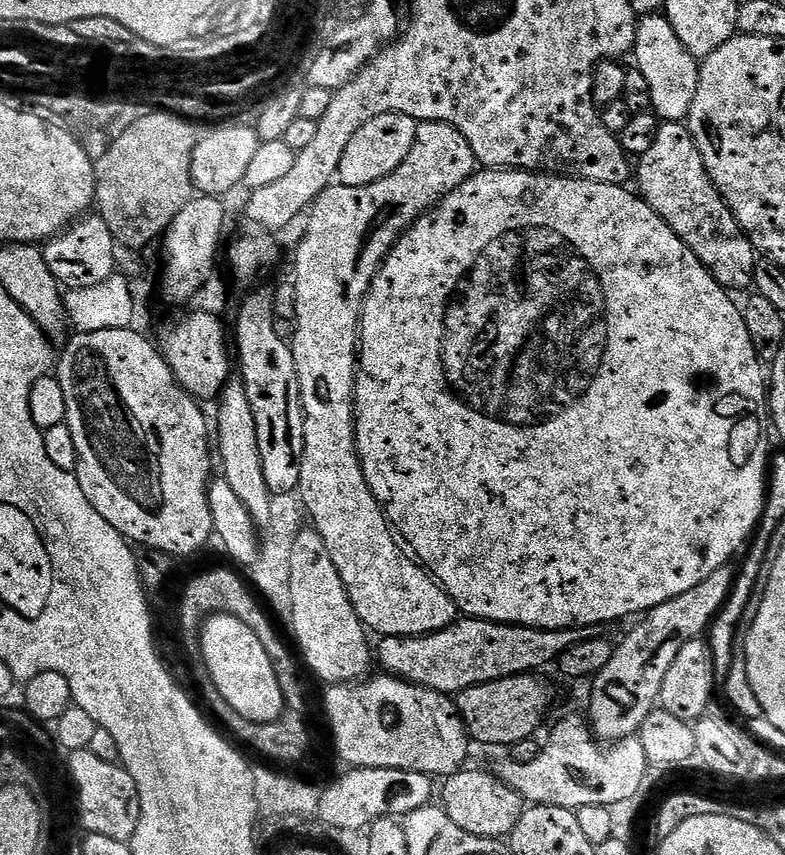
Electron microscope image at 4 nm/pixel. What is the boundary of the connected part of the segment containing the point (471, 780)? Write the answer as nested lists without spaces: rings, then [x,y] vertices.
[[[471,766],[453,772],[443,781],[444,789],[441,792],[439,789],[438,796],[444,799],[444,813],[448,815],[450,822],[454,822],[454,826],[462,826],[462,830],[475,836],[504,838],[511,833],[526,804],[509,784],[491,771],[488,772],[475,772]]]

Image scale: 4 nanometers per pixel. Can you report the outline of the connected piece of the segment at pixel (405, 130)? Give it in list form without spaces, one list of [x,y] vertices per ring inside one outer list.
[[[387,112],[370,118],[357,132],[350,137],[346,150],[342,154],[342,162],[336,171],[336,180],[346,186],[366,186],[386,178],[410,154],[416,141],[416,125],[418,121],[406,114]]]

